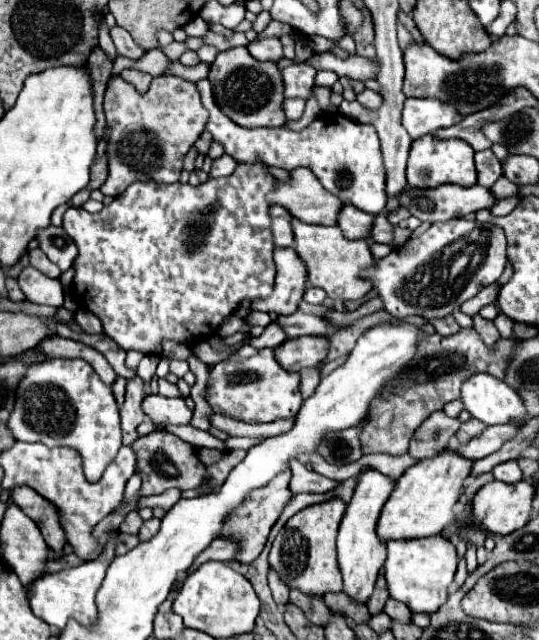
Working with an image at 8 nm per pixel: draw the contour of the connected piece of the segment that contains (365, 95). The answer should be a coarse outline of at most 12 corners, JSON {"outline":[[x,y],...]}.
{"outline":[[363,90],[357,96],[363,106],[377,108],[383,102],[373,90]]}

